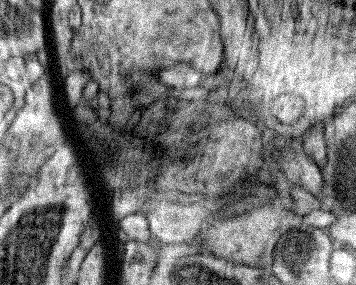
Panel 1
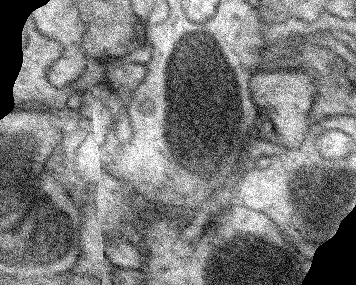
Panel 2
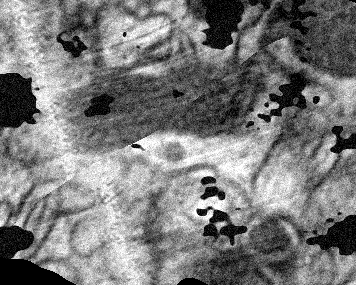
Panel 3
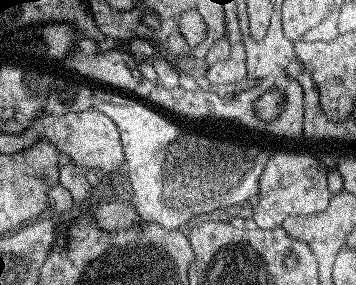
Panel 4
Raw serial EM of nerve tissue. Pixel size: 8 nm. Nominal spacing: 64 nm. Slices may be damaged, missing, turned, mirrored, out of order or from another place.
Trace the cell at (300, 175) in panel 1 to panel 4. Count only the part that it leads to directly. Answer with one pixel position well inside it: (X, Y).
(70, 176)

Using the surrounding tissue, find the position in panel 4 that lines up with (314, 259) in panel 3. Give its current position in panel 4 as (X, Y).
(14, 103)

